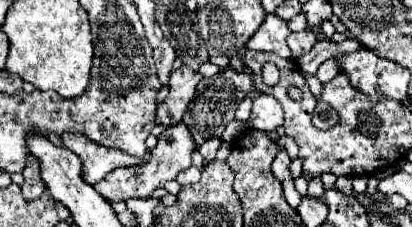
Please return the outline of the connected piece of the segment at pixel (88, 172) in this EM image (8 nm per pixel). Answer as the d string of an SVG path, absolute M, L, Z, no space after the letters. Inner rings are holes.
M65 133L65 135L61 135L61 143L63 143L63 147L71 149L75 155L81 157L83 171L85 171L85 183L89 183L89 185L95 185L109 171L113 171L117 167L129 167L129 165L143 163L143 159L131 157L123 151L107 149L97 143L91 143L81 133Z

